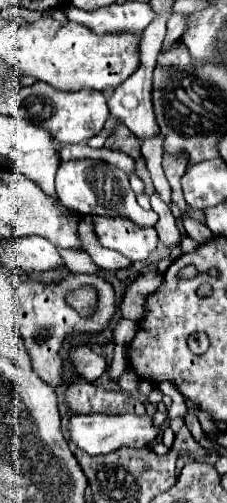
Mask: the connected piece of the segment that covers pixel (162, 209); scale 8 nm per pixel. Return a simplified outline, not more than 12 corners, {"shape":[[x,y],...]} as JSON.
{"shape":[[157,192],[151,206],[159,214],[155,230],[171,260],[181,256],[177,218]]}

